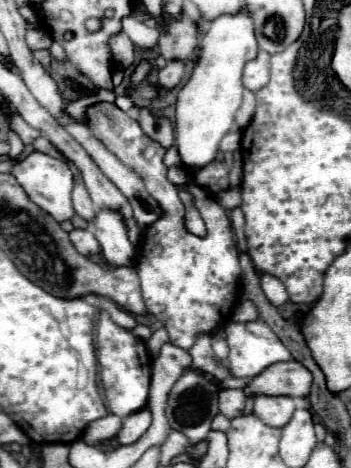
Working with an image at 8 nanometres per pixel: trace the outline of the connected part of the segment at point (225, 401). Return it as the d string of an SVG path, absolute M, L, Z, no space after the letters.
M218 389L218 409L228 419L234 419L236 415L242 415L244 411L246 393L242 389Z

